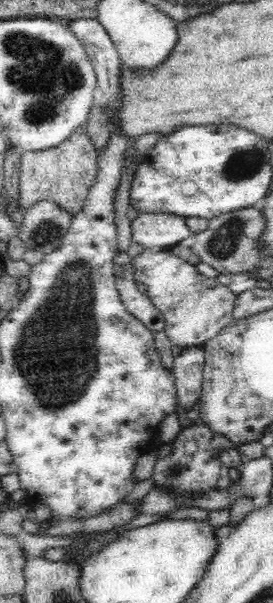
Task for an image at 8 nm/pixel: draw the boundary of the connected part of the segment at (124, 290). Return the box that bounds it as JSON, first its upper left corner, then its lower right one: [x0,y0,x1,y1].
[114,249,165,332]

